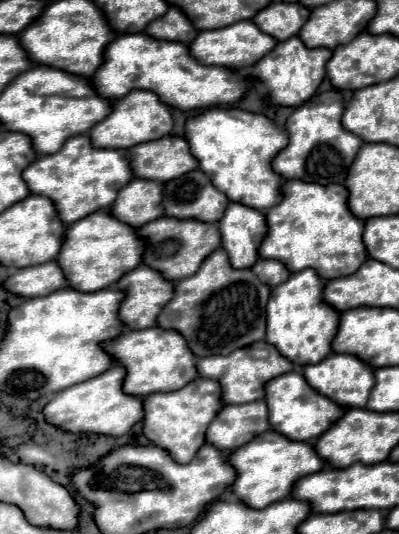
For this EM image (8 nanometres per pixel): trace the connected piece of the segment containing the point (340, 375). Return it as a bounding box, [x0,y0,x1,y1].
[304,353,374,407]

